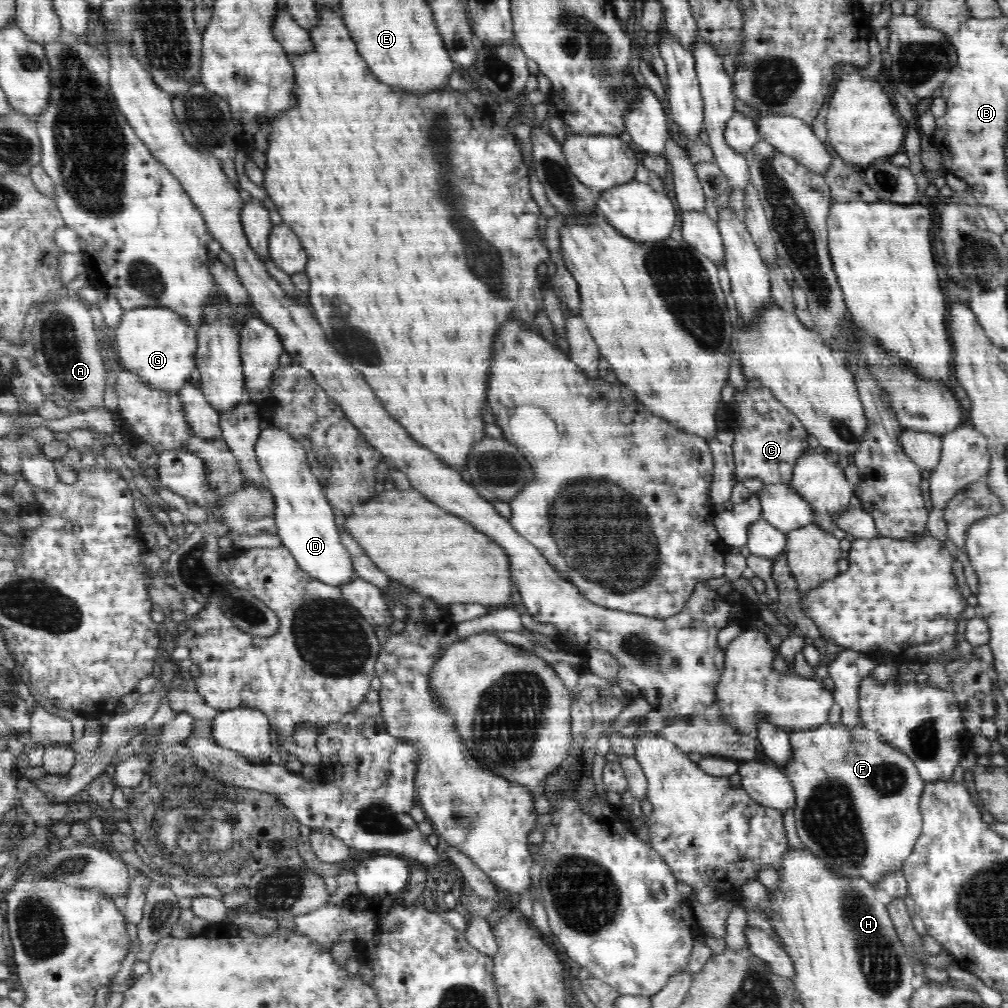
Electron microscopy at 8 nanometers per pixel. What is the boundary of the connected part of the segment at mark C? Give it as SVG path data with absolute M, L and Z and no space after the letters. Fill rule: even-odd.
M747 379L746 381L746 389L743 392L736 390L731 404L737 422L733 429L734 443L731 445L735 462L735 482L742 483L744 478L760 478L764 485L788 485L797 458L801 457L801 454L809 447L807 439L809 432L795 414L792 414L777 398L774 398L770 389L758 386L757 380L754 380L754 383L750 383Z

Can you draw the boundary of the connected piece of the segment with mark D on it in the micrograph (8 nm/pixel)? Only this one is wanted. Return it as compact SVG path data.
M269 424L267 428L260 431L260 436L255 444L255 455L263 476L266 476L266 487L270 489L272 497L274 497L274 505L276 505L274 518L276 527L278 527L278 536L282 539L282 544L293 554L298 566L325 584L339 587L352 582L352 579L358 576L353 562L346 552L346 547L342 544L335 523L335 509L328 502L322 485L309 468L306 451L302 444L288 431Z

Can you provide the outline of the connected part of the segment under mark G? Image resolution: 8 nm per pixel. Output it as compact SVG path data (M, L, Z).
M164 307L123 311L115 328L114 348L119 362L154 390L179 392L197 368L197 331L182 315Z

